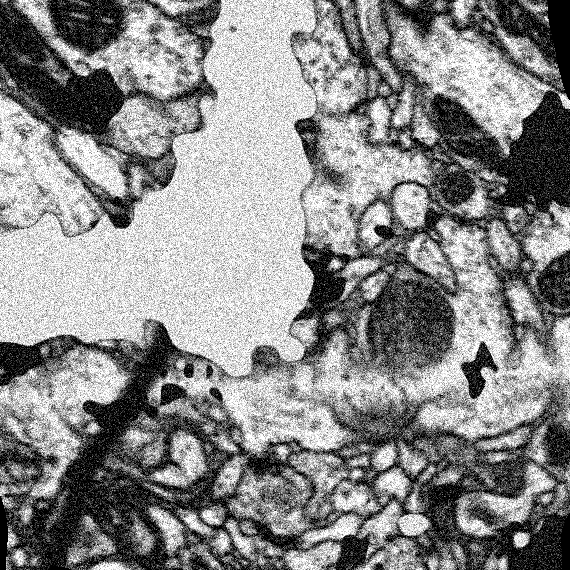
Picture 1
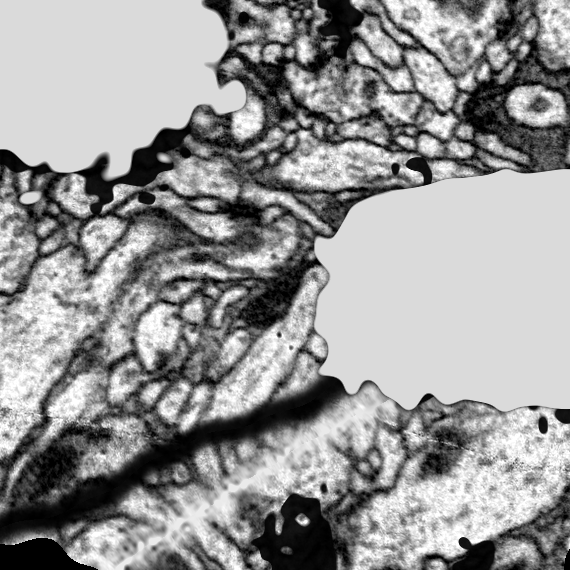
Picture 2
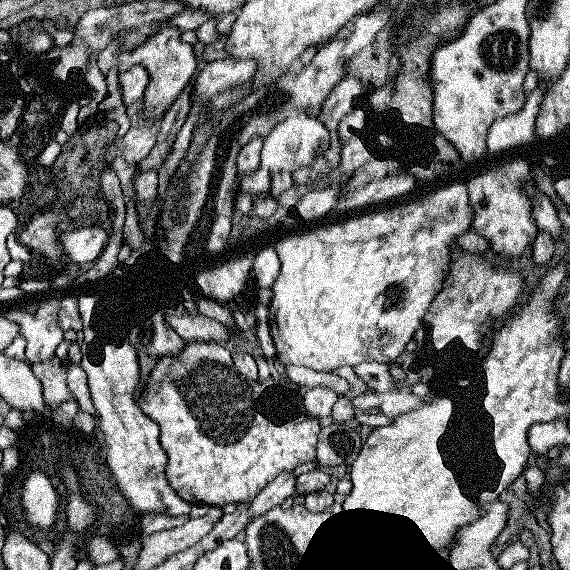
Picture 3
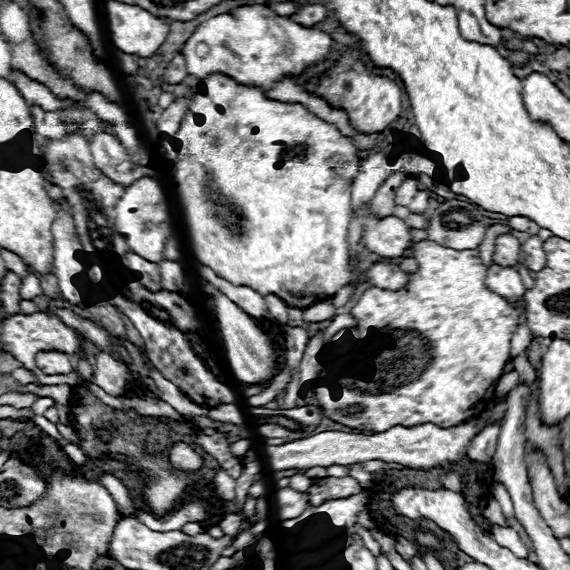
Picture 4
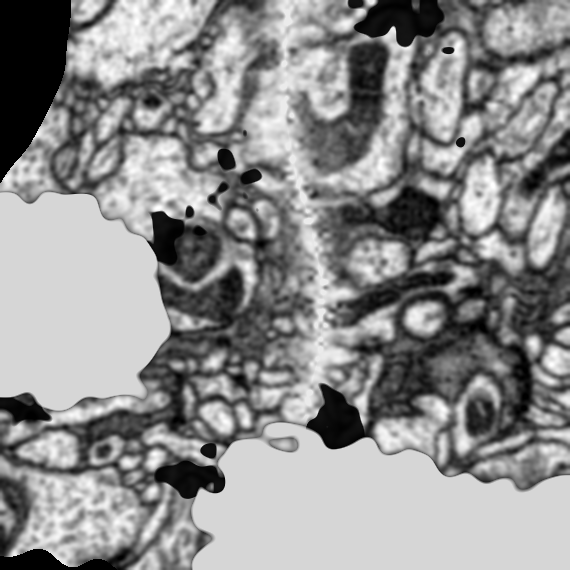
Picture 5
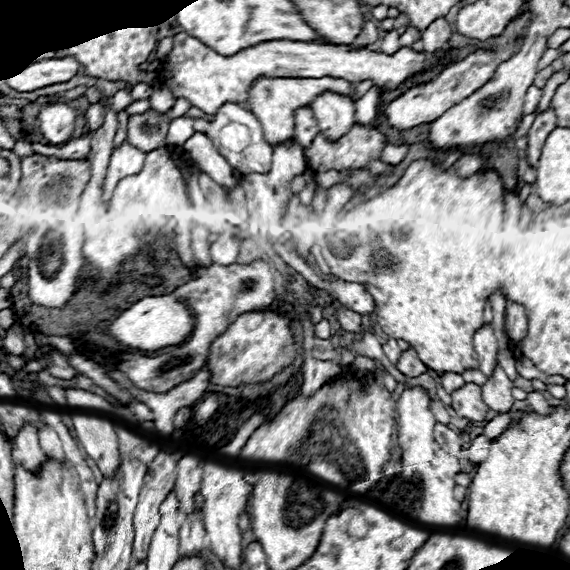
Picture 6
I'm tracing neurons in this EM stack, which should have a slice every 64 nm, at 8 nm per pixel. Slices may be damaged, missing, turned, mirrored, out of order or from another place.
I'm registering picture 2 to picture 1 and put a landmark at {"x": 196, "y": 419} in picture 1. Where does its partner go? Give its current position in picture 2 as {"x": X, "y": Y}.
{"x": 257, "y": 142}

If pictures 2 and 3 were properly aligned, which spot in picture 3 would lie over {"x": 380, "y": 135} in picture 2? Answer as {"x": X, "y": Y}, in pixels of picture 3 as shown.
{"x": 69, "y": 326}

